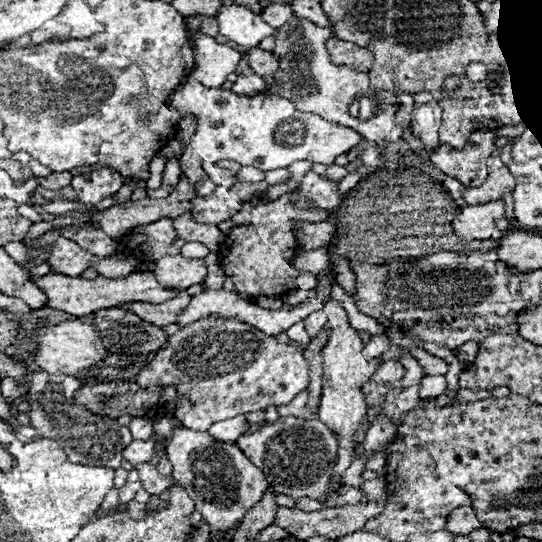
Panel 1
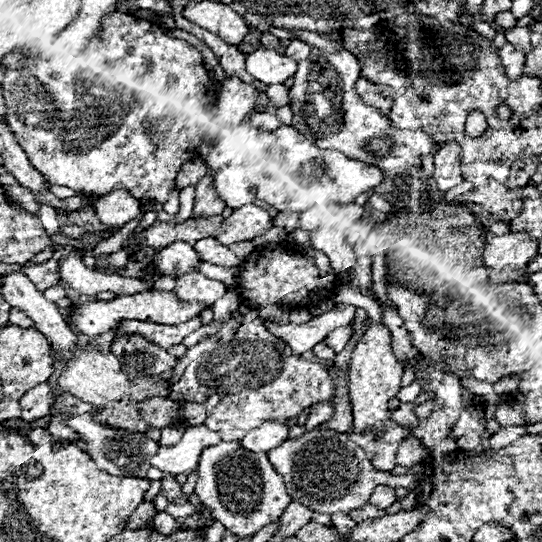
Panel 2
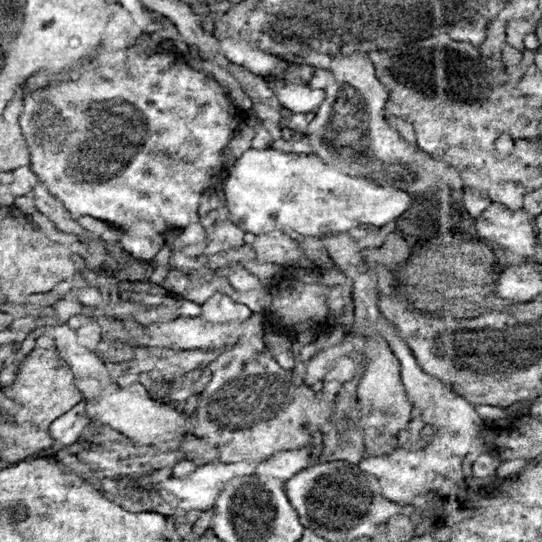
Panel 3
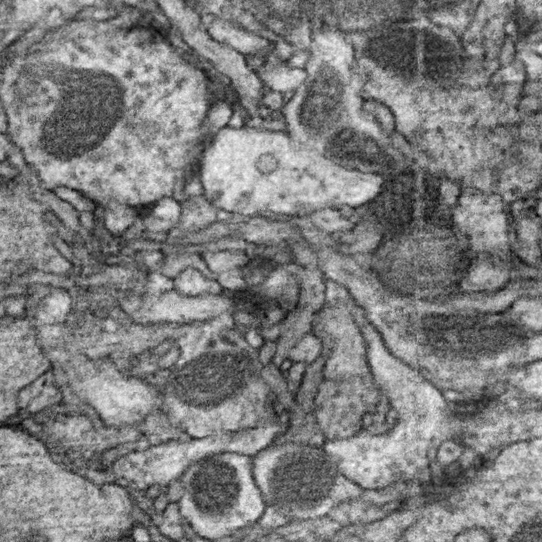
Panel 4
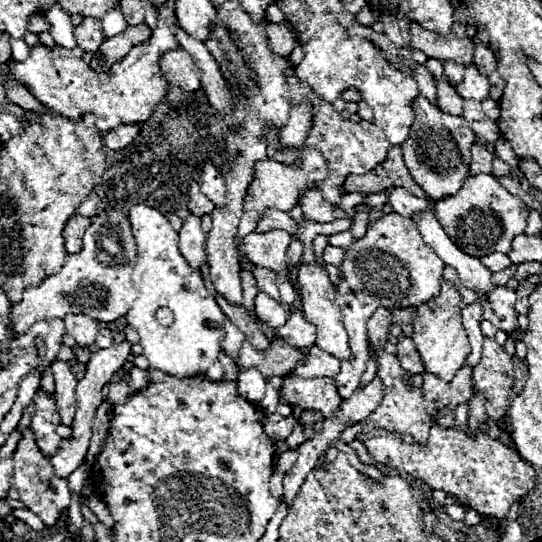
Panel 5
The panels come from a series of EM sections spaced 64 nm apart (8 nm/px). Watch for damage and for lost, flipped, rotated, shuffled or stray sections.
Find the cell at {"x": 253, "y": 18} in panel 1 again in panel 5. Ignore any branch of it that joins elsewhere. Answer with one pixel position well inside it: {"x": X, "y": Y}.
{"x": 83, "y": 328}

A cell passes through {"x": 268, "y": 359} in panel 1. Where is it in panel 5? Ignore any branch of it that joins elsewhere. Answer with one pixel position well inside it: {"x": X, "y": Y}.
{"x": 393, "y": 265}

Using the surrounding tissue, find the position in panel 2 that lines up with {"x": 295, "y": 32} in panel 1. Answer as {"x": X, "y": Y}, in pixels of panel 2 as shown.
{"x": 319, "y": 68}

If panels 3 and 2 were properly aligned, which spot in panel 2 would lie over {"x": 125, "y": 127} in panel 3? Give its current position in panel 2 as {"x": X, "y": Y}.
{"x": 108, "y": 99}

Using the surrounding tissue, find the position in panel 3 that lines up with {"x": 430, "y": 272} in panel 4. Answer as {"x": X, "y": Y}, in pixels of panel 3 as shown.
{"x": 459, "y": 287}

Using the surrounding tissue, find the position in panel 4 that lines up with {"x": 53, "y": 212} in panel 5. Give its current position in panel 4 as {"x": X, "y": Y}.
{"x": 408, "y": 106}

